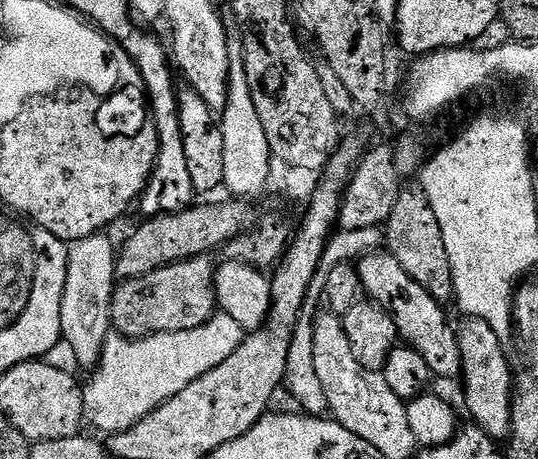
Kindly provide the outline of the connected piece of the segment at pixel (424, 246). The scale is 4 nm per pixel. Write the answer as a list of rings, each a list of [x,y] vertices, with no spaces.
[[[406,185],[398,193],[398,201],[394,201],[394,209],[390,209],[390,217],[386,224],[388,244],[386,250],[442,305],[453,302],[456,290],[454,277],[450,269],[450,253],[446,253],[446,241],[442,241],[442,225],[438,225],[438,217],[434,217],[434,209],[430,209],[430,201],[423,187]]]

